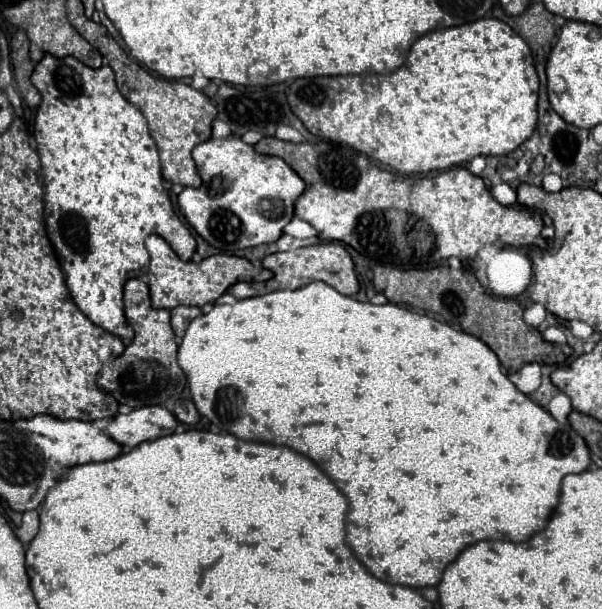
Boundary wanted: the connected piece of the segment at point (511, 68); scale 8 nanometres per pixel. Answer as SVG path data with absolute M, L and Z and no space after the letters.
M479 19L419 37L407 55L407 63L393 75L295 79L287 89L287 101L313 135L345 143L399 173L429 173L465 165L477 155L511 153L531 137L537 125L538 93L539 78L529 45L507 23Z

